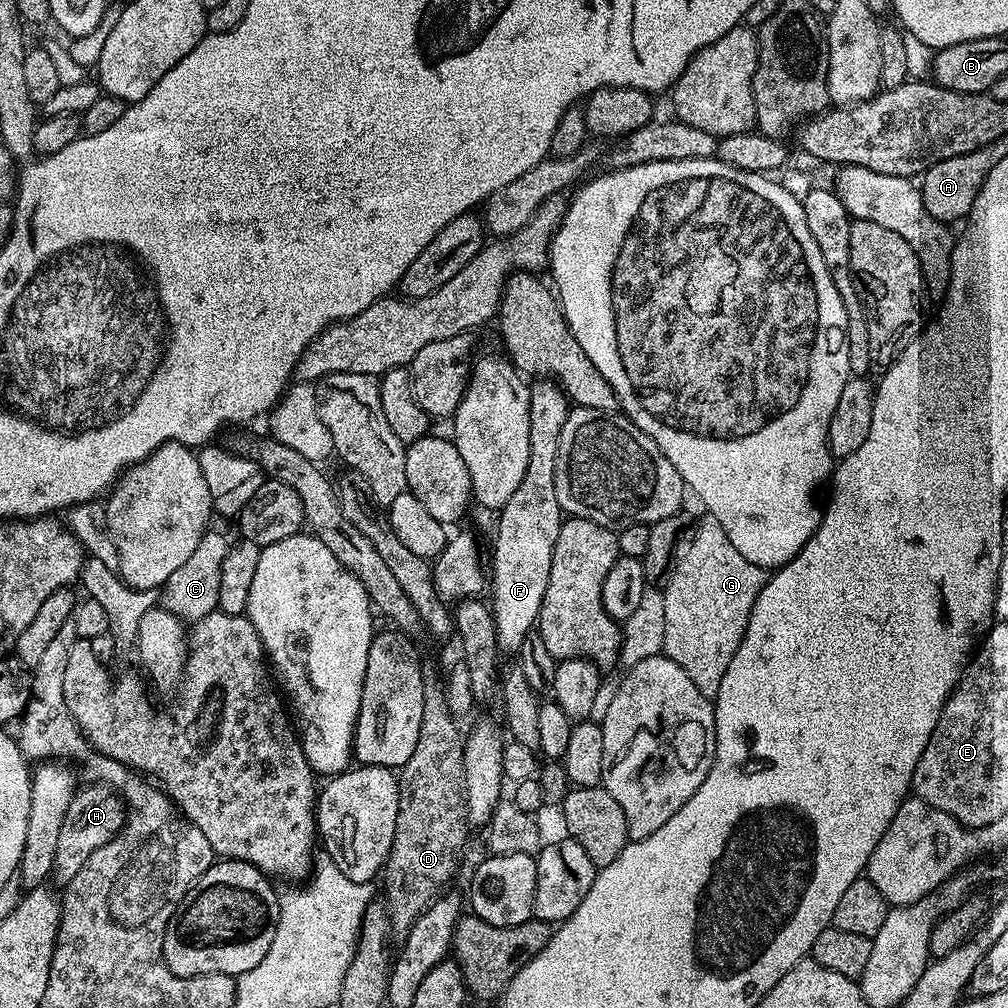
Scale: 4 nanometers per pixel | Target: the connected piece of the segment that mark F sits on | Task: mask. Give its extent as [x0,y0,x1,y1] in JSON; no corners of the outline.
[490,382,570,653]

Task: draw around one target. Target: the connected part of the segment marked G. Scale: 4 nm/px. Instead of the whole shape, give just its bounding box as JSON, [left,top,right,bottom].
[662,512,766,698]

